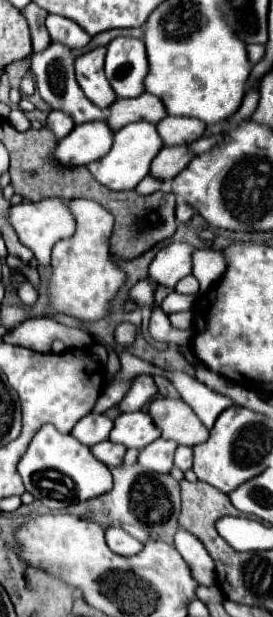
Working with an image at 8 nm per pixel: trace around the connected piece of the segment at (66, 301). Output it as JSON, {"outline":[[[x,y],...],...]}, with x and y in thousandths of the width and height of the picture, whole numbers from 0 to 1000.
{"outline":[[[260,324],[260,337],[267,337],[260,344],[282,353],[282,376],[253,389],[223,389],[194,399],[194,412],[187,412],[194,444],[179,451],[179,496],[216,509],[253,509],[311,522],[370,519],[407,506],[407,486],[421,483],[421,476],[465,454],[465,441],[443,438],[429,428],[414,428],[407,412],[399,412],[399,382],[414,370],[414,350],[392,340],[377,340],[355,327],[333,327],[333,324]]]}

